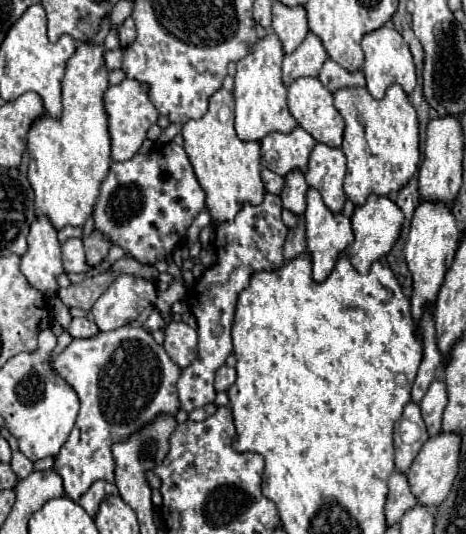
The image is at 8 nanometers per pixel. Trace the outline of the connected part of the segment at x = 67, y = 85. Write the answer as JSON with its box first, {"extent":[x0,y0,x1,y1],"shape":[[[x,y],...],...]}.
{"extent":[27,42,111,230],"shape":[[[87,42],[77,46],[77,52],[67,62],[67,72],[61,80],[61,98],[63,98],[63,114],[59,120],[49,116],[39,118],[33,122],[27,134],[27,148],[31,154],[27,180],[35,192],[35,214],[51,218],[55,230],[65,226],[83,226],[85,220],[91,216],[95,200],[99,196],[99,186],[109,172],[111,164],[111,144],[109,144],[109,130],[107,130],[107,114],[103,108],[103,94],[107,90],[107,70],[103,66],[103,46],[91,46]]]}

